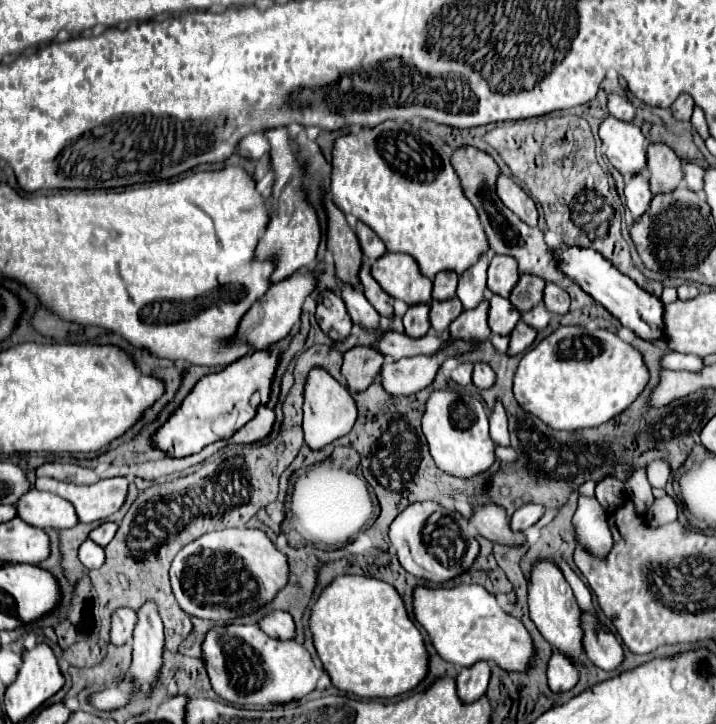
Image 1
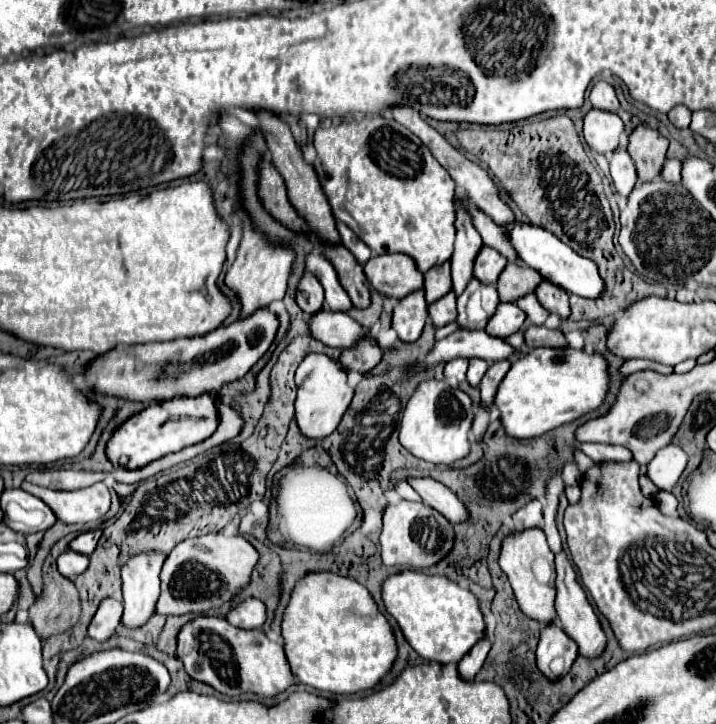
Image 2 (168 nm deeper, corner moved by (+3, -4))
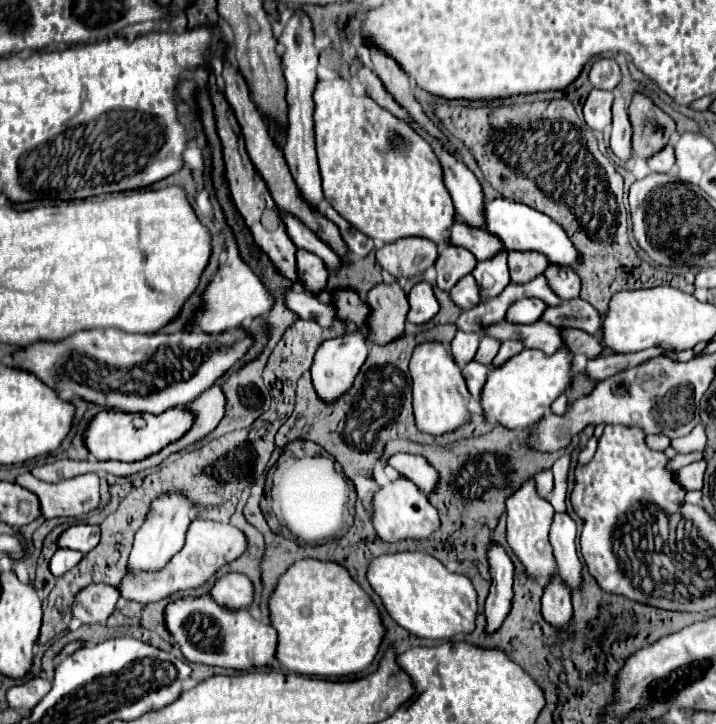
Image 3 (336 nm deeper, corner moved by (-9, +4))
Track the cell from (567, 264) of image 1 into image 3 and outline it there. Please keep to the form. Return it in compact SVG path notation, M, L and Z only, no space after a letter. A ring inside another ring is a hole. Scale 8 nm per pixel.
M496 198L496 200L484 204L484 218L486 218L484 230L498 236L506 250L536 250L536 252L546 254L552 264L560 264L560 266L570 266L572 262L580 260L580 254L568 240L566 232L554 220L550 220L546 214L542 214L526 204L512 202L506 198Z

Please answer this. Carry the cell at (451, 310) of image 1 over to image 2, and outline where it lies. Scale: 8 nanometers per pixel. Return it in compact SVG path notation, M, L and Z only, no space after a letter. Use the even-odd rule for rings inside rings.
M448 292L448 296L436 300L436 304L430 304L428 312L430 312L432 324L436 328L454 322L456 320L456 296L454 296L454 292Z

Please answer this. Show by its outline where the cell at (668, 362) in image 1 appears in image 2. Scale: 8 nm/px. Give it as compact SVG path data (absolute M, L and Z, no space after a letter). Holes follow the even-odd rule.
M626 360L624 366L622 366L622 374L626 374L626 376L632 374L632 372L638 372L638 370L656 370L656 372L662 372L662 374L672 374L670 366L650 362L650 360Z

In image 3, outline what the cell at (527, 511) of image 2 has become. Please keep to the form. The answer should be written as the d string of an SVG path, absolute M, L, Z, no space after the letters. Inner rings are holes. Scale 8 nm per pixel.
M544 470L544 472L538 472L536 476L534 476L534 482L536 482L536 488L538 488L538 494L542 496L542 498L546 498L548 496L548 492L552 490L552 470Z

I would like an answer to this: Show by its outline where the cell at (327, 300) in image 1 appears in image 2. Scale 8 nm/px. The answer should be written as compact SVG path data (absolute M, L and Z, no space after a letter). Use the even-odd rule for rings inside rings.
M306 274L300 280L296 302L308 316L312 316L312 312L320 312L324 308L324 288L316 276Z

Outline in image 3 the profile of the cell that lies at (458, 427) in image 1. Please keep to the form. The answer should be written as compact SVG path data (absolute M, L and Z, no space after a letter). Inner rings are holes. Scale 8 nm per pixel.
M424 342L414 348L410 358L410 378L414 394L414 416L416 426L432 436L452 432L468 422L468 388L460 374L460 366L454 362L448 344L442 342Z

